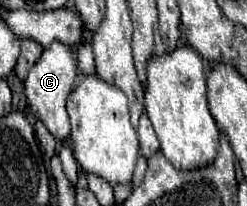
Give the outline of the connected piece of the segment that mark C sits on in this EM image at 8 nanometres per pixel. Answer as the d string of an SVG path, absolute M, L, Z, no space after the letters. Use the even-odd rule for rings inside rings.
M53 41L51 47L43 51L39 61L31 67L27 79L25 79L25 95L29 101L29 107L37 119L45 123L45 127L51 131L55 139L67 139L71 133L69 117L65 111L65 103L69 93L73 91L77 81L77 63L71 55L71 49L59 41Z

